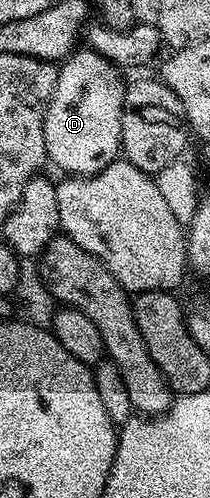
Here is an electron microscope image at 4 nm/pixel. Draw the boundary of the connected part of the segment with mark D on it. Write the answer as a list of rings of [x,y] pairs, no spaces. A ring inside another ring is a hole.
[[[77,50],[58,67],[55,94],[45,111],[43,138],[45,154],[50,165],[62,168],[70,176],[94,176],[118,159],[121,152],[121,123],[125,113],[126,81],[121,81],[122,69],[92,50]]]

